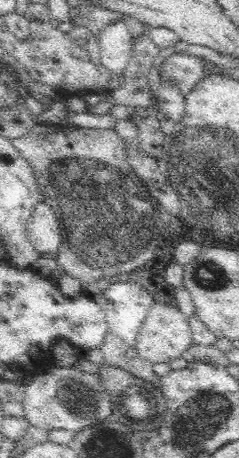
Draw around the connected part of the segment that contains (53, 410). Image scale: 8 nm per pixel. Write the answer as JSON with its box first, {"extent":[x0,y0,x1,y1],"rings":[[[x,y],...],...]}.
{"extent":[24,367,112,431],"rings":[[[50,367],[42,376],[32,376],[24,388],[24,418],[33,427],[46,431],[54,429],[80,430],[112,418],[112,403],[104,387],[99,388],[93,375],[72,367]]]}

